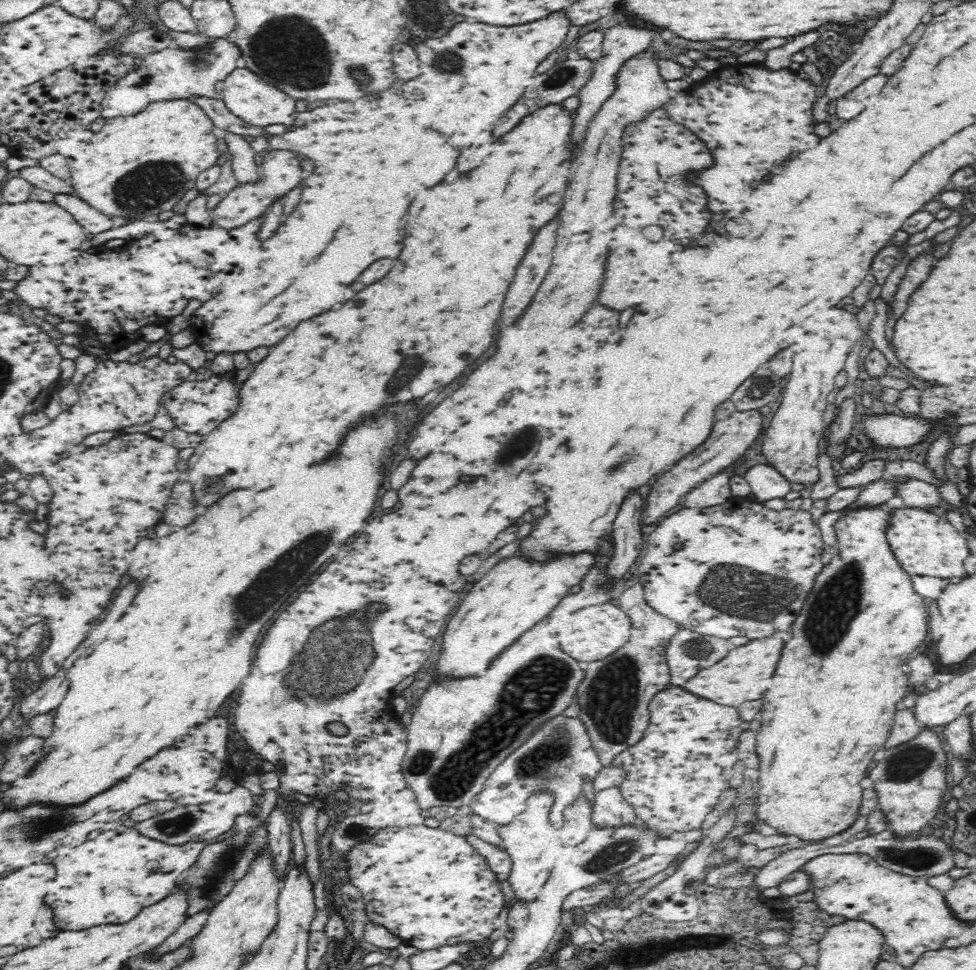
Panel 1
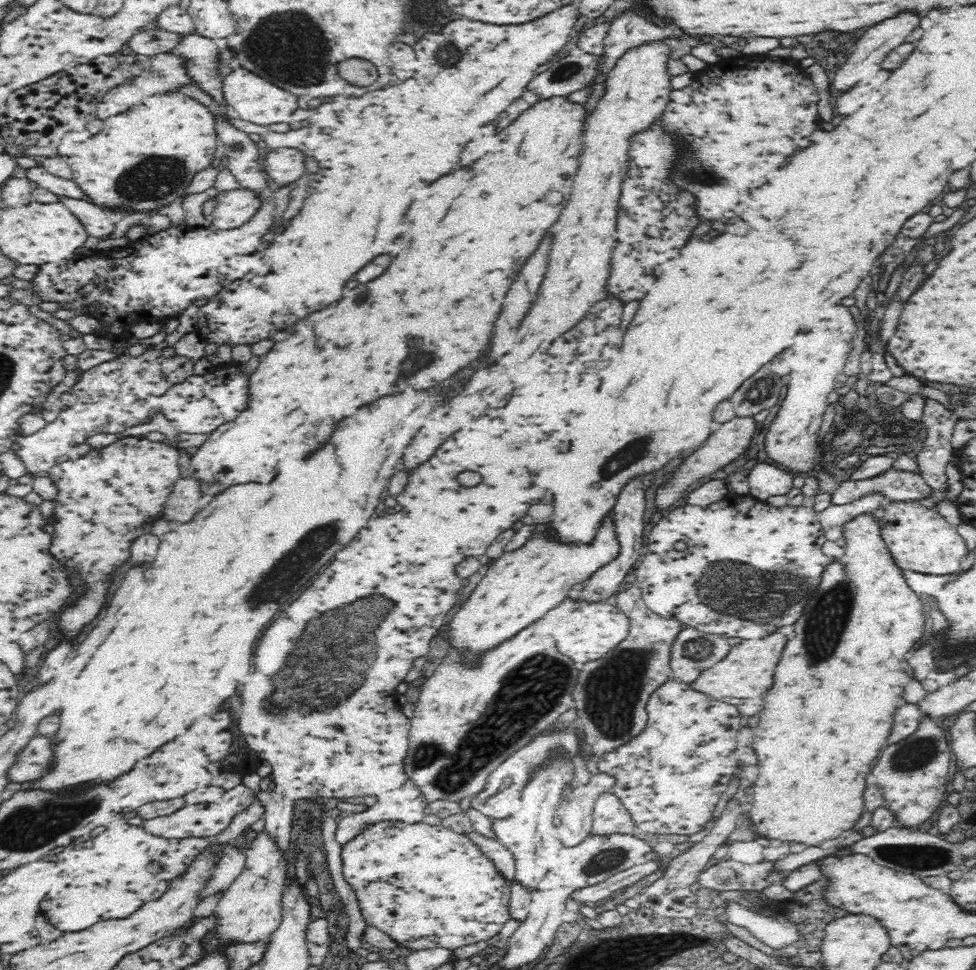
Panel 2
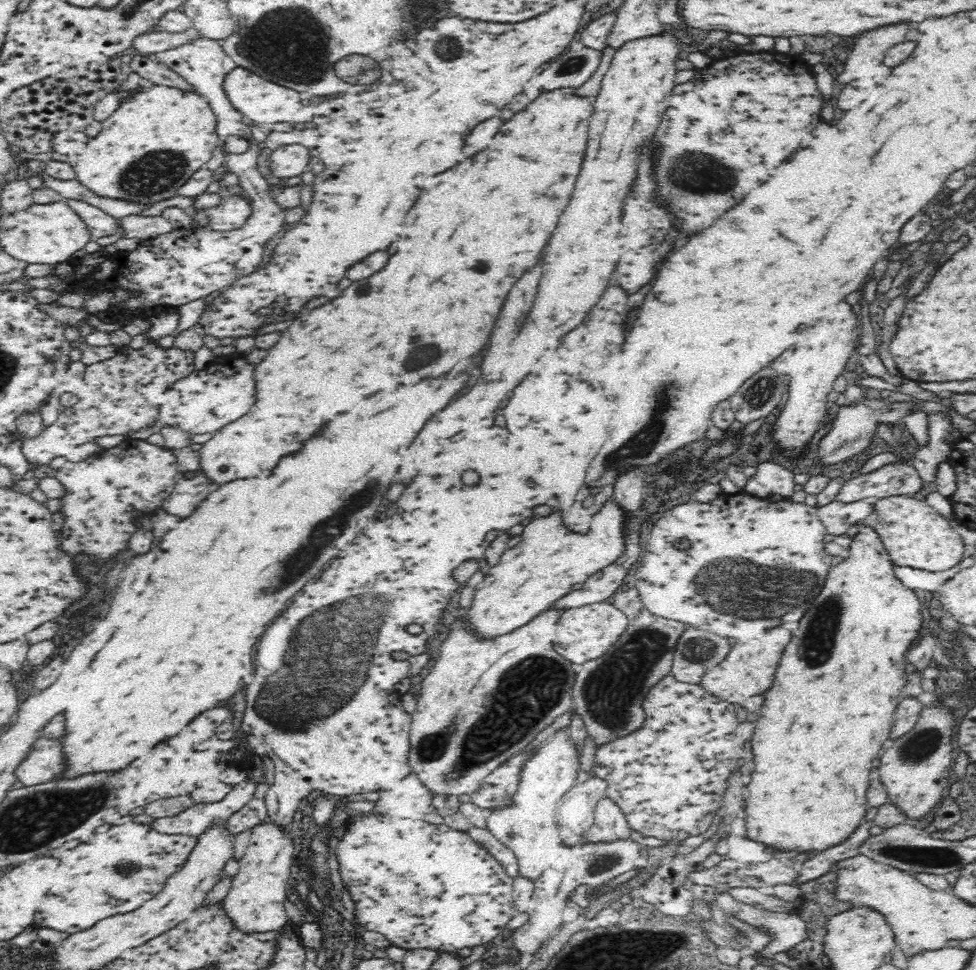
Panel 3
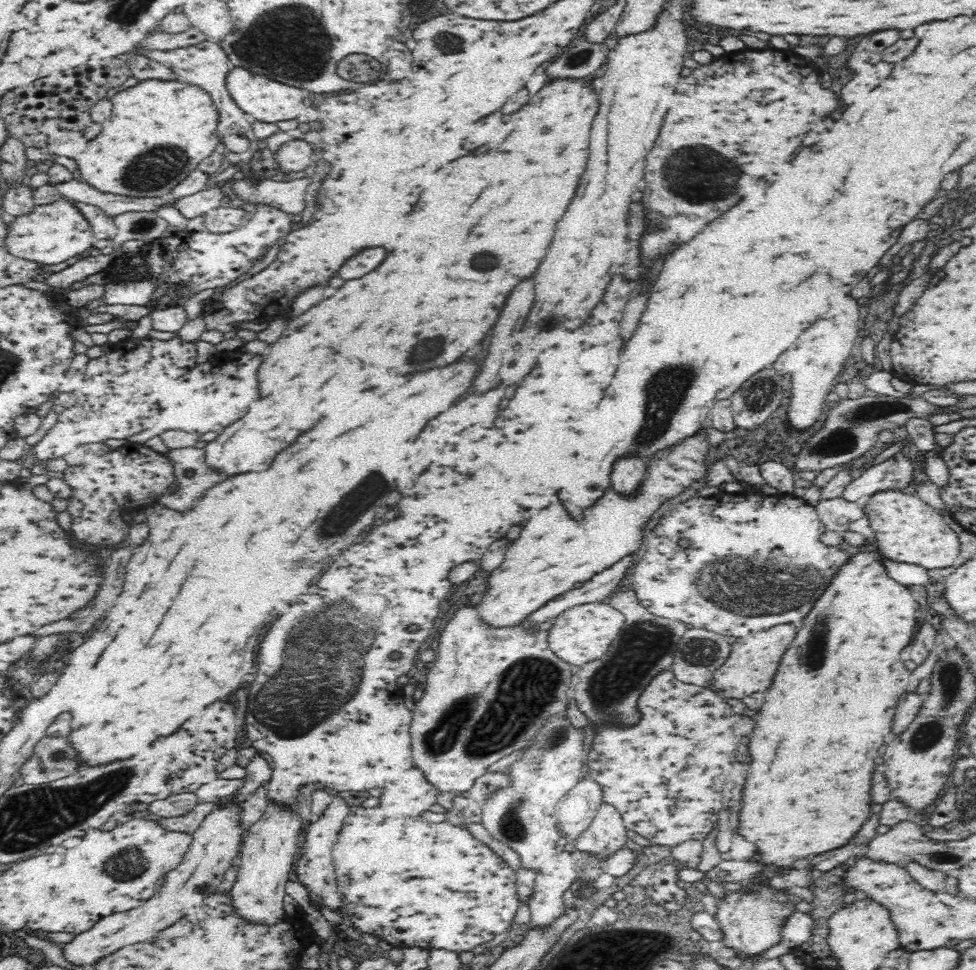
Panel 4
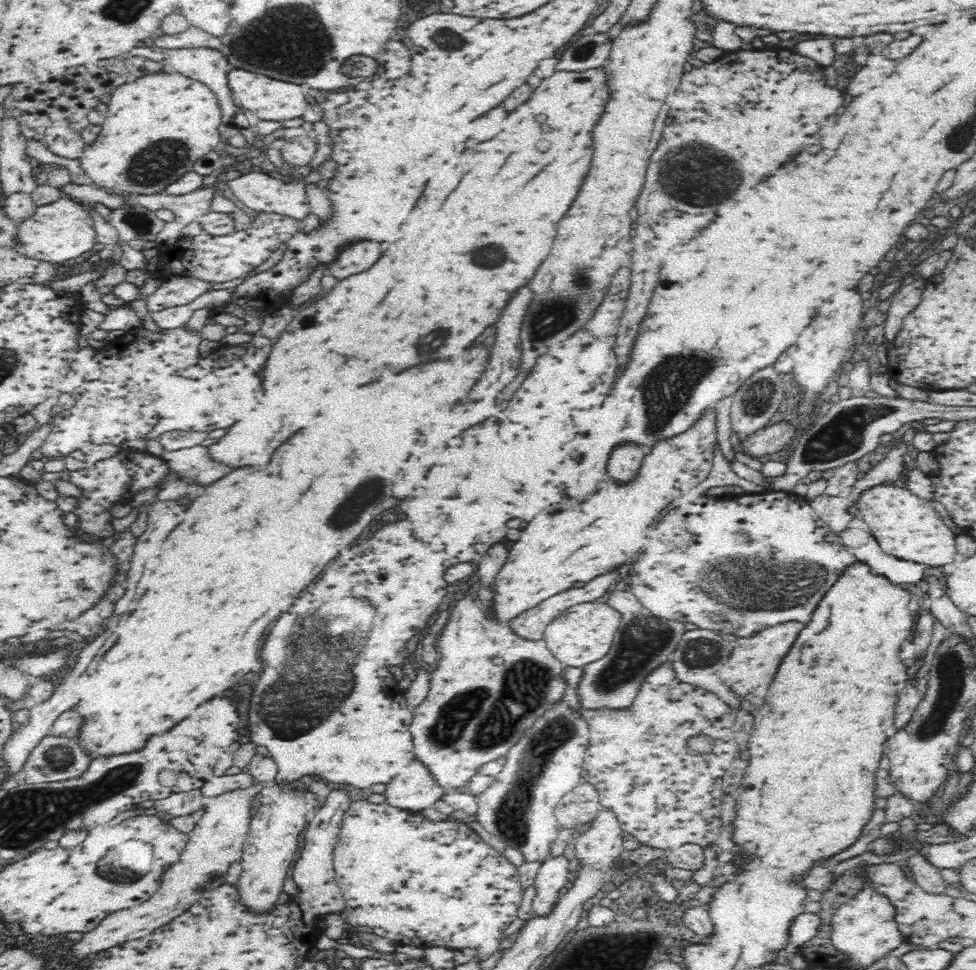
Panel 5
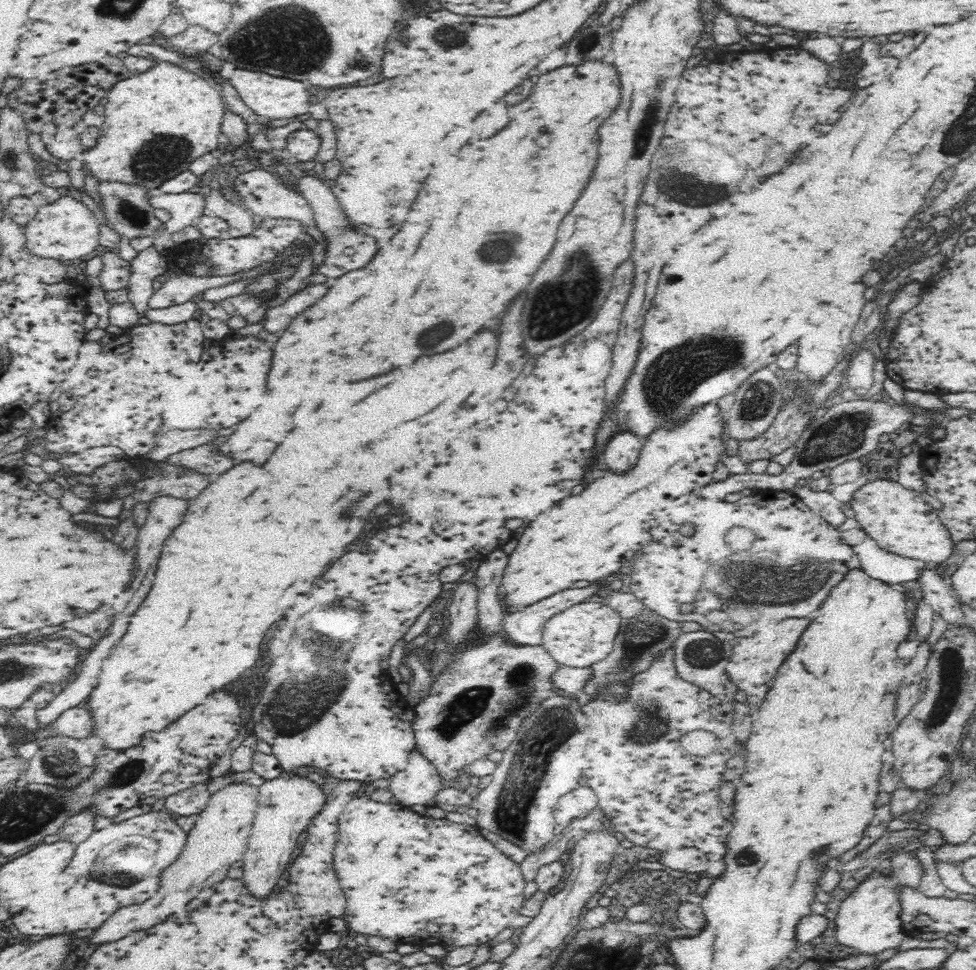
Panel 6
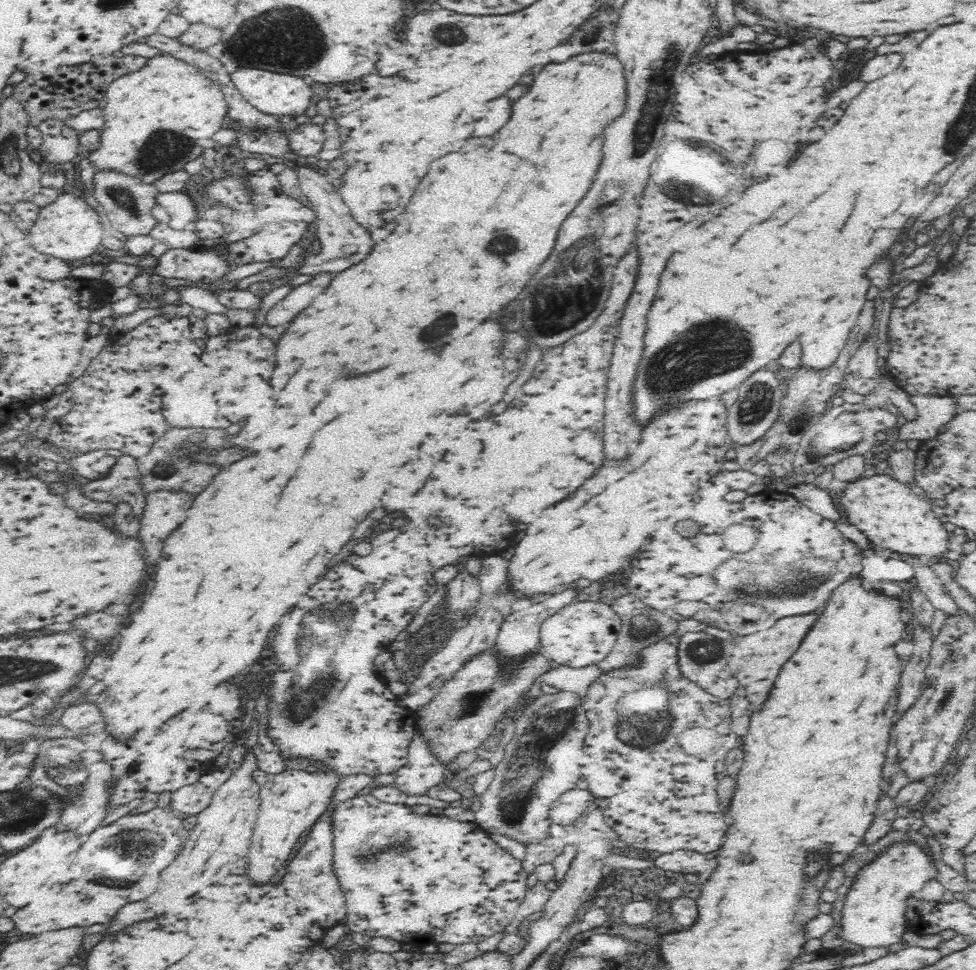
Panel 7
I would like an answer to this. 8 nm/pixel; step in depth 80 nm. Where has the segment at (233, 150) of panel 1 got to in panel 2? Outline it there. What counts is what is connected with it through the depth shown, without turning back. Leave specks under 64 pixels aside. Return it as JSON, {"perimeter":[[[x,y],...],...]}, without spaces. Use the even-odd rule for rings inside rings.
{"perimeter":[[[233,111],[226,114],[218,114],[215,122],[217,136],[220,143],[226,148],[226,156],[229,160],[227,168],[238,179],[240,188],[248,189],[256,193],[260,199],[260,206],[256,214],[250,218],[246,224],[233,228],[232,230],[220,230],[209,227],[170,227],[168,230],[157,232],[150,236],[144,236],[141,239],[130,244],[130,248],[119,249],[114,252],[113,249],[107,249],[101,252],[91,251],[86,254],[75,254],[66,260],[60,260],[58,264],[40,265],[39,272],[31,280],[33,285],[31,290],[38,292],[44,301],[64,303],[66,311],[70,309],[80,309],[85,305],[94,305],[94,310],[89,312],[96,319],[110,324],[103,330],[102,335],[109,339],[128,338],[130,326],[139,322],[159,323],[164,318],[173,318],[176,314],[185,310],[188,306],[202,299],[210,299],[222,292],[226,282],[232,278],[234,272],[238,272],[238,260],[250,258],[254,252],[264,252],[266,244],[262,238],[269,232],[275,232],[276,223],[274,223],[274,210],[276,210],[276,200],[273,198],[273,185],[266,177],[263,170],[263,164],[260,162],[259,146],[250,139],[249,134],[243,130],[238,130],[230,120],[234,119]],[[232,144],[242,144],[242,150],[232,151]]]}

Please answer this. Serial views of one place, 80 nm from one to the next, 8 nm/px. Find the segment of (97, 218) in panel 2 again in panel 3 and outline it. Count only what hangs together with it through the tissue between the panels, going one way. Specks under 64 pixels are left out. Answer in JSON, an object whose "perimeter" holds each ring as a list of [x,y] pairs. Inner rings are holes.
{"perimeter":[[[70,201],[67,203],[72,206],[72,210],[88,224],[92,238],[98,239],[102,236],[109,237],[118,232],[118,221],[113,216],[106,214],[96,206],[92,206],[84,201]]]}

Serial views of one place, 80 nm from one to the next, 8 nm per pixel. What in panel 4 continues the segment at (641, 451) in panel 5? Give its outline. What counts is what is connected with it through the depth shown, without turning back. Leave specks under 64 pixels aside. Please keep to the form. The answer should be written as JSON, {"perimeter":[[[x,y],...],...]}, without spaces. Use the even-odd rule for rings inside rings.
{"perimeter":[[[624,456],[614,462],[612,488],[620,494],[634,494],[646,472],[646,460],[640,456]]]}

